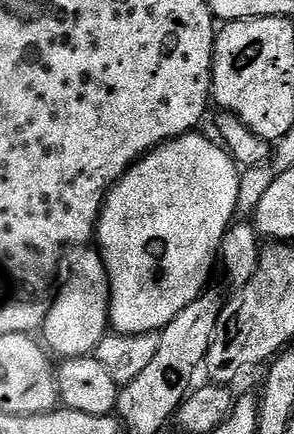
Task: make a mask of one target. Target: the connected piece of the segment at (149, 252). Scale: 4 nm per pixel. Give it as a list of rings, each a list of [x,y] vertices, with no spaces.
[[[194,132],[156,146],[113,183],[97,219],[95,246],[109,273],[109,325],[116,333],[157,334],[210,285],[217,249],[237,218],[240,179],[241,170],[224,145]]]

